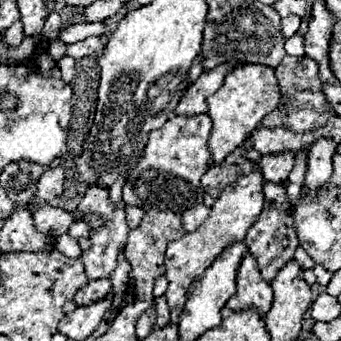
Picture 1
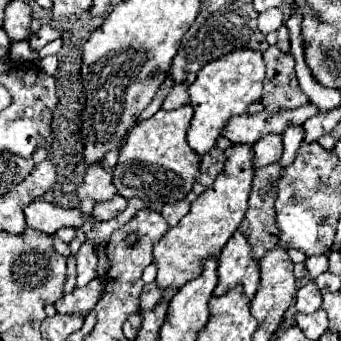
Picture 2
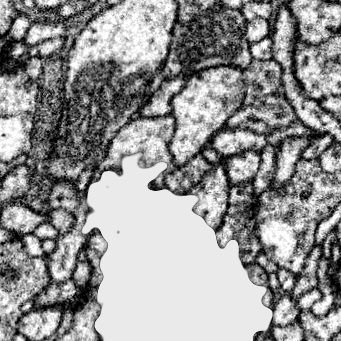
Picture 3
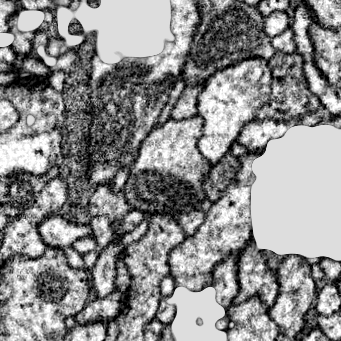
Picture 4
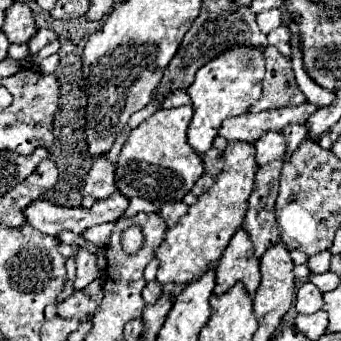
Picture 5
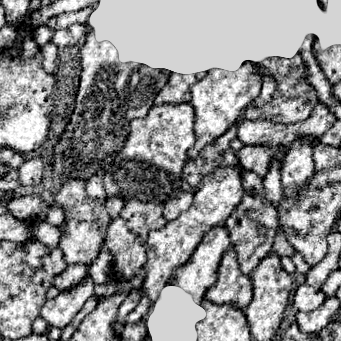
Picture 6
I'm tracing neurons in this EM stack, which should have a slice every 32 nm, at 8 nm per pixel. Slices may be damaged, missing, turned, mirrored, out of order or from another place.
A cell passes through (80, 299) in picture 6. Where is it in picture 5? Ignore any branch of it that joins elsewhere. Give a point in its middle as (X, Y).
(54, 333)

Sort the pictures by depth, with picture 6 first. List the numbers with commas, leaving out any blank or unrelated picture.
6, 1, 3, 4, 2, 5

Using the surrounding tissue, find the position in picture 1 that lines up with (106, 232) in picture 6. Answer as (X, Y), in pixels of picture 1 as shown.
(125, 243)

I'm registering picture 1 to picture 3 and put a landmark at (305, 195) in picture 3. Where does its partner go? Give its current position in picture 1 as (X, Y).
(340, 191)

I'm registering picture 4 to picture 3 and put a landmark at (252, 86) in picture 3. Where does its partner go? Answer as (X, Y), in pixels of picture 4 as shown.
(277, 79)

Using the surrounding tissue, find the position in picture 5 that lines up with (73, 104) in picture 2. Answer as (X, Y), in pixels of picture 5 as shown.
(73, 104)

